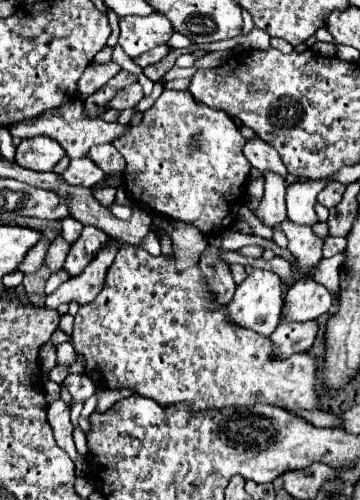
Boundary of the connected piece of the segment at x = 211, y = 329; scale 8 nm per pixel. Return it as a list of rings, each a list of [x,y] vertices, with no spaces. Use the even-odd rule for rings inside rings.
[[[124,245],[106,275],[104,289],[90,305],[78,309],[70,341],[82,357],[86,375],[100,389],[132,389],[136,395],[150,397],[162,407],[186,401],[192,411],[204,413],[206,409],[214,411],[222,407],[252,409],[252,405],[272,405],[292,415],[318,409],[322,399],[320,379],[316,377],[318,359],[308,351],[288,359],[272,357],[274,347],[270,337],[262,337],[240,325],[230,325],[226,321],[226,305],[212,309],[214,301],[214,291],[208,287],[198,263],[180,273],[174,255],[154,257],[142,247]]]

